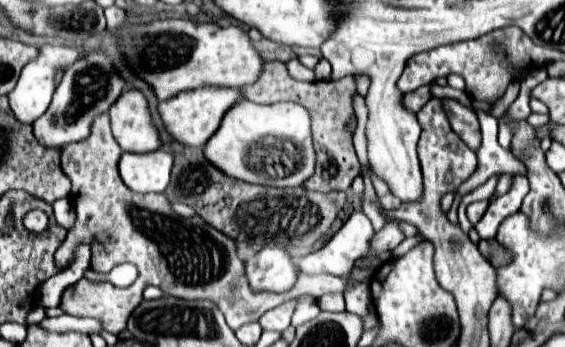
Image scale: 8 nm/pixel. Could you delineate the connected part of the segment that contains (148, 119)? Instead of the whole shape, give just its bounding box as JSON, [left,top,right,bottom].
[109,91,161,153]

